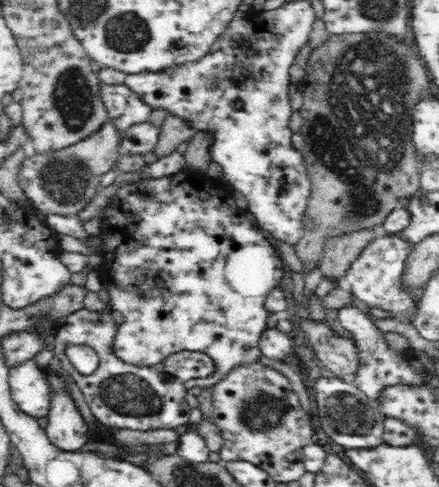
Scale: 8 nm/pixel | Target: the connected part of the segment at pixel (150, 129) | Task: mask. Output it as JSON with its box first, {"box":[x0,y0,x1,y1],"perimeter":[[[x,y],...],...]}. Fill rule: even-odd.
{"box":[119,123,162,155],"perimeter":[[[136,123],[129,129],[122,131],[123,143],[119,149],[119,155],[133,155],[133,153],[151,152],[161,140],[162,130],[153,123]]]}

